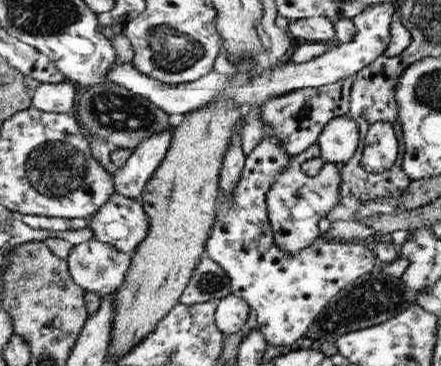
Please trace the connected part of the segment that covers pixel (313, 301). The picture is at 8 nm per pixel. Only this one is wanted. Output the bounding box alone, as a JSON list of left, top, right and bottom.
[205,136,379,349]

